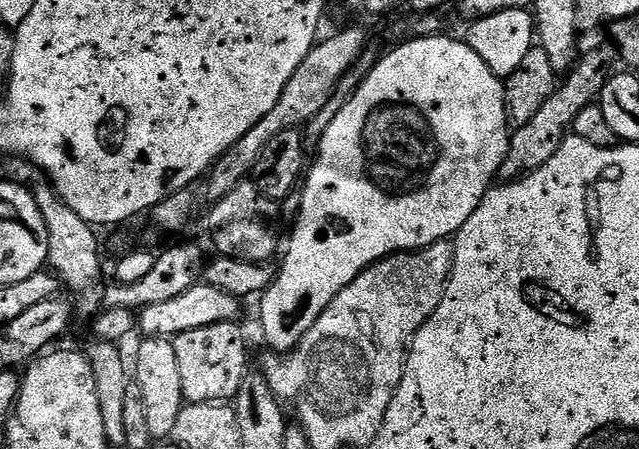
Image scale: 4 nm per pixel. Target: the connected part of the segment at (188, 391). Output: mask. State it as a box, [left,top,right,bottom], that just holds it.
[173,322,248,404]

